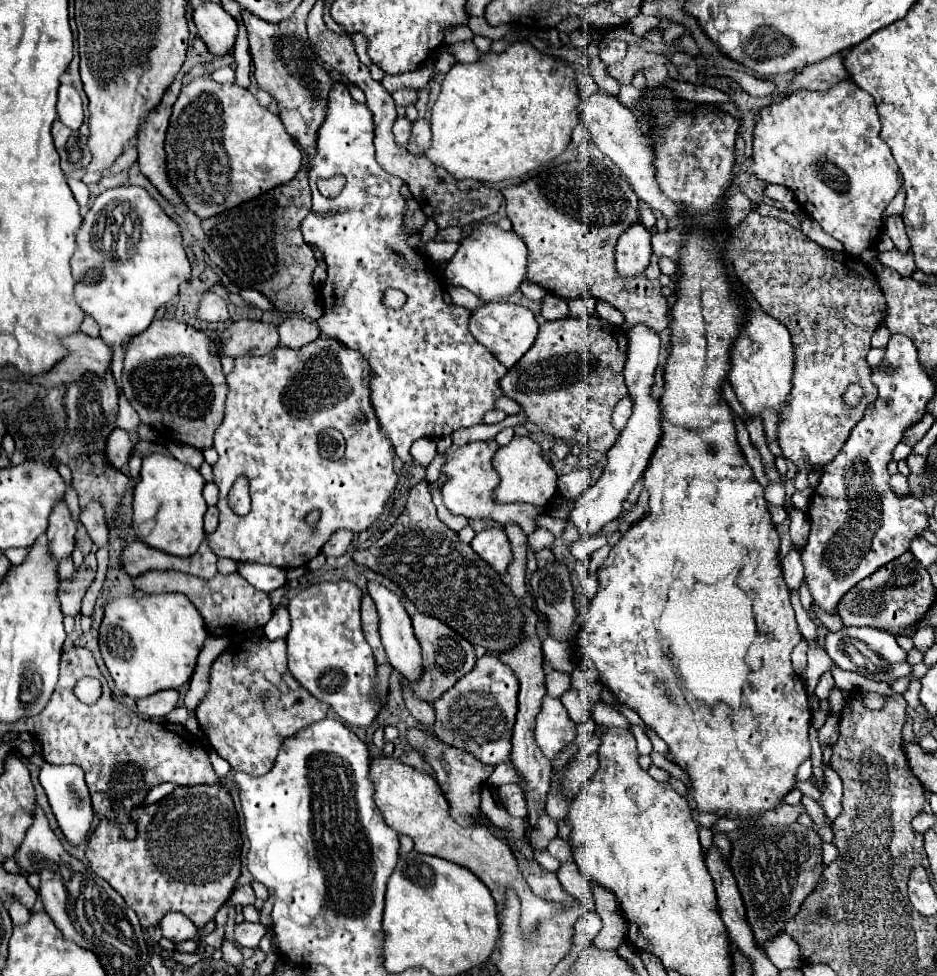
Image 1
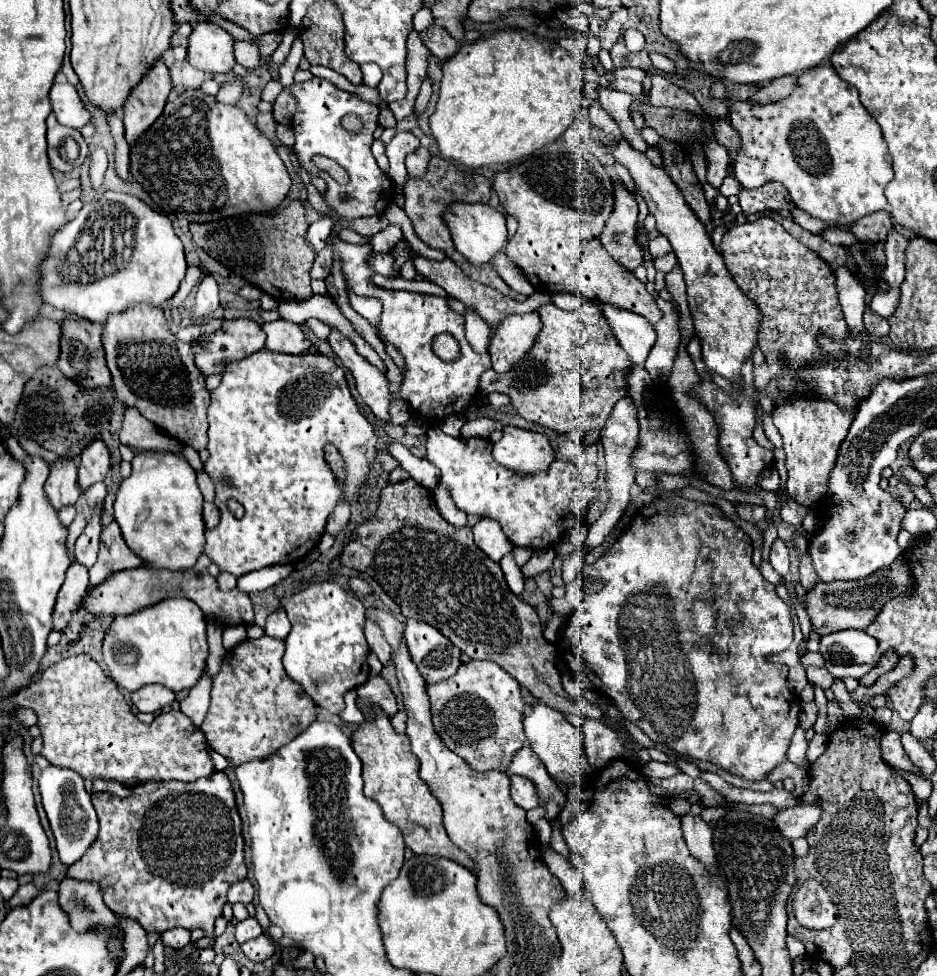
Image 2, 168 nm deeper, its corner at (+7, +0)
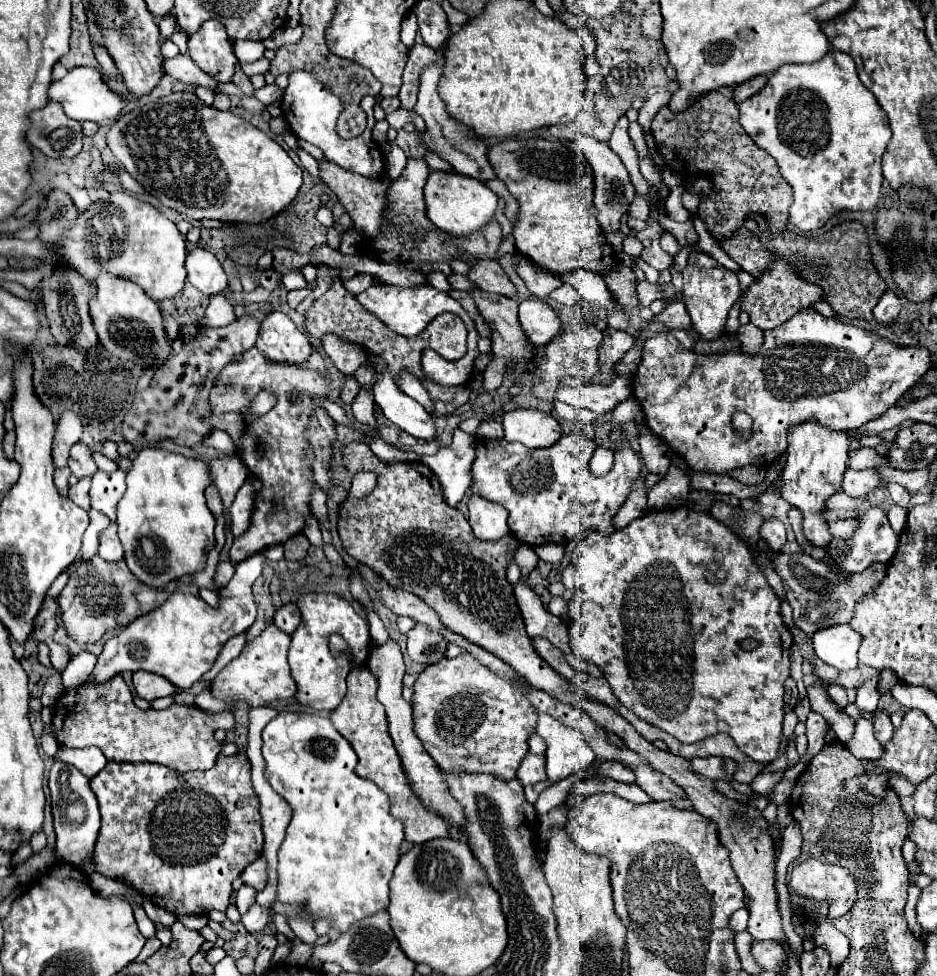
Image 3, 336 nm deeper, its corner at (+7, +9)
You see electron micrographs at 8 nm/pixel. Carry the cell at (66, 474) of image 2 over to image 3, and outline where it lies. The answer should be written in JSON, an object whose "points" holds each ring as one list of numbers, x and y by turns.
{"points":[[64,411,56,425,56,437,54,437,54,447,52,447,52,457,54,457,56,467,66,467,70,447,80,441,80,435,82,435,80,417,76,417,72,411]]}

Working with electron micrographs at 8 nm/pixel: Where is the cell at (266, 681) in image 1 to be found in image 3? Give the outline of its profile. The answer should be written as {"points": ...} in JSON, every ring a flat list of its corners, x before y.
{"points":[[268,625,260,637,256,637,240,657,236,657,230,665,226,665,220,675,212,681,212,695,236,705,238,699,244,699,248,707,264,707,276,701,284,701,294,697,296,683,290,675,290,667,286,661,286,653,290,647,290,635,276,629,276,625]]}

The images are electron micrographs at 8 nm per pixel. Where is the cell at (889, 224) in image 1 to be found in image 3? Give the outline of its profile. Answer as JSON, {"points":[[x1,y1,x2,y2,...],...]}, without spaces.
{"points":[[886,291,884,297,878,301,878,305,874,307,874,319,880,325,892,325,898,313,900,313,900,299,896,297,896,293]]}

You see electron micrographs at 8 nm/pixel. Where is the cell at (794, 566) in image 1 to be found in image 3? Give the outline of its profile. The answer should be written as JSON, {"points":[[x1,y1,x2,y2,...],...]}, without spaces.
{"points":[[764,519,759,531,760,538,763,538,774,551,780,551,787,542,785,525,780,519]]}

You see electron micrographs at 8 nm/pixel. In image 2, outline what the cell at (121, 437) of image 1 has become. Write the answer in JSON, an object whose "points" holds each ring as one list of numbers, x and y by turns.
{"points":[[94,440,82,454,78,466,78,484,86,490,90,484,104,480,110,470,110,452,102,440]]}

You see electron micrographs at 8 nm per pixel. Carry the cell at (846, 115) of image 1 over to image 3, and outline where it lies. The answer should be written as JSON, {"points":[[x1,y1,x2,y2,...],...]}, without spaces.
{"points":[[832,49,820,61,810,63,810,65,782,65,776,73,772,73,768,77,768,83,756,95,752,95,752,97,748,97,746,101,740,103,740,125,744,127,744,131,754,139,754,143,760,149,764,149,766,153,770,153,776,159,780,175,790,183,790,187,794,191,794,203,790,205,788,221,794,227,798,227,800,231,804,231,804,233,806,231,816,231,816,229,824,227,840,211,872,211,872,209,878,207,880,191,882,191,882,155,884,155,884,149,886,149,886,145,892,137,892,131,890,131,884,109,880,109,880,103,876,101,876,97,872,97,872,93,868,89,864,89,864,85,858,79,856,65,854,65,852,57,848,57,846,53]]}

